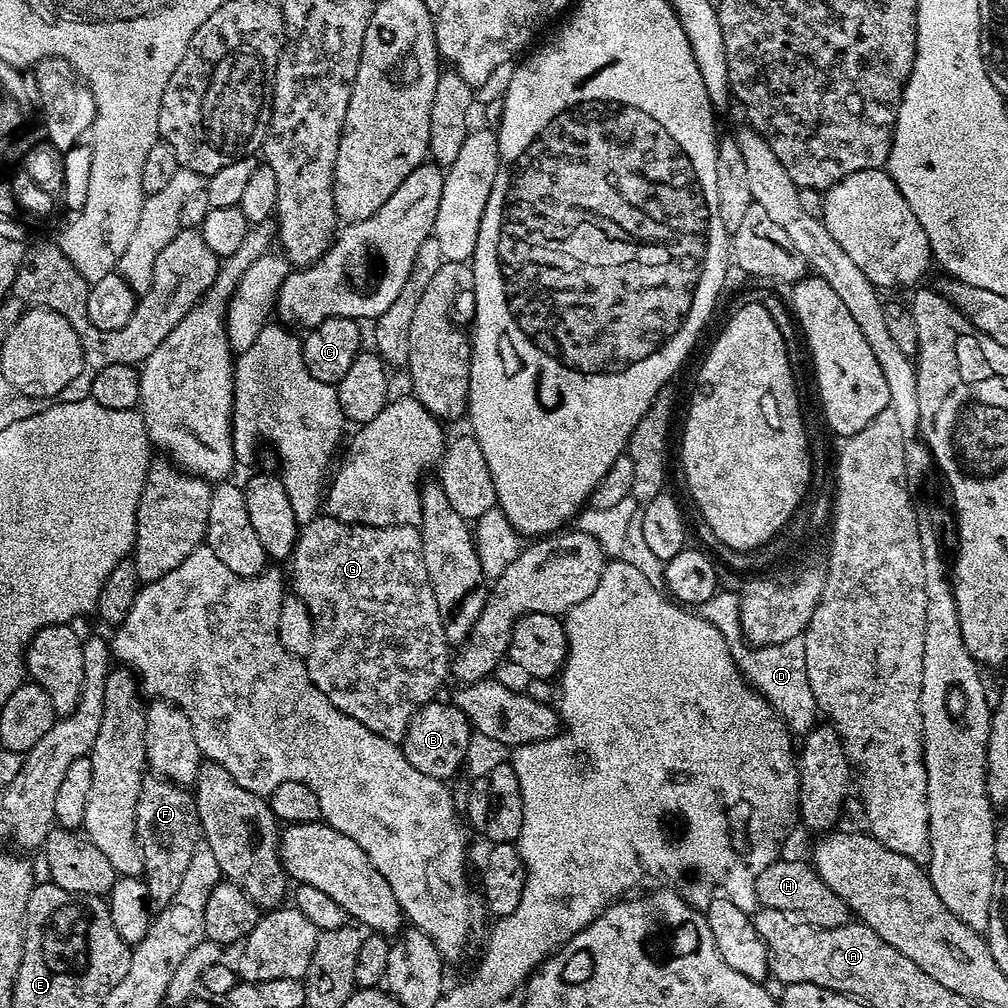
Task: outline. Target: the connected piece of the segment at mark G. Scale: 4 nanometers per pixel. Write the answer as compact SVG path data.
M317 514L309 524L299 529L296 545L290 557L292 564L291 591L304 603L310 612L314 638L310 642L310 650L306 657L308 677L330 698L330 702L342 714L354 718L366 726L374 734L393 742L400 742L408 729L412 716L423 704L433 703L436 691L450 676L450 645L444 637L444 623L438 610L438 602L434 602L434 590L430 586L430 578L426 574L426 562L422 554L422 538L419 527L410 524L391 524L390 526L370 526L369 524L347 524L327 514Z

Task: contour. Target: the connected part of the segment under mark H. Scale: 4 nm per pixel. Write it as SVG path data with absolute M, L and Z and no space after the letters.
M775 860L762 874L756 876L756 903L760 908L773 908L785 912L797 921L813 924L815 928L837 928L849 923L850 913L846 902L822 882L811 863L800 860Z

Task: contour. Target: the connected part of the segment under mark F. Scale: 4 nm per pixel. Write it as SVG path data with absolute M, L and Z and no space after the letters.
M148 778L138 794L136 811L136 845L144 859L142 879L148 891L148 902L159 910L174 898L182 873L194 854L194 846L201 839L199 818L196 817L193 793L187 787L163 778Z

